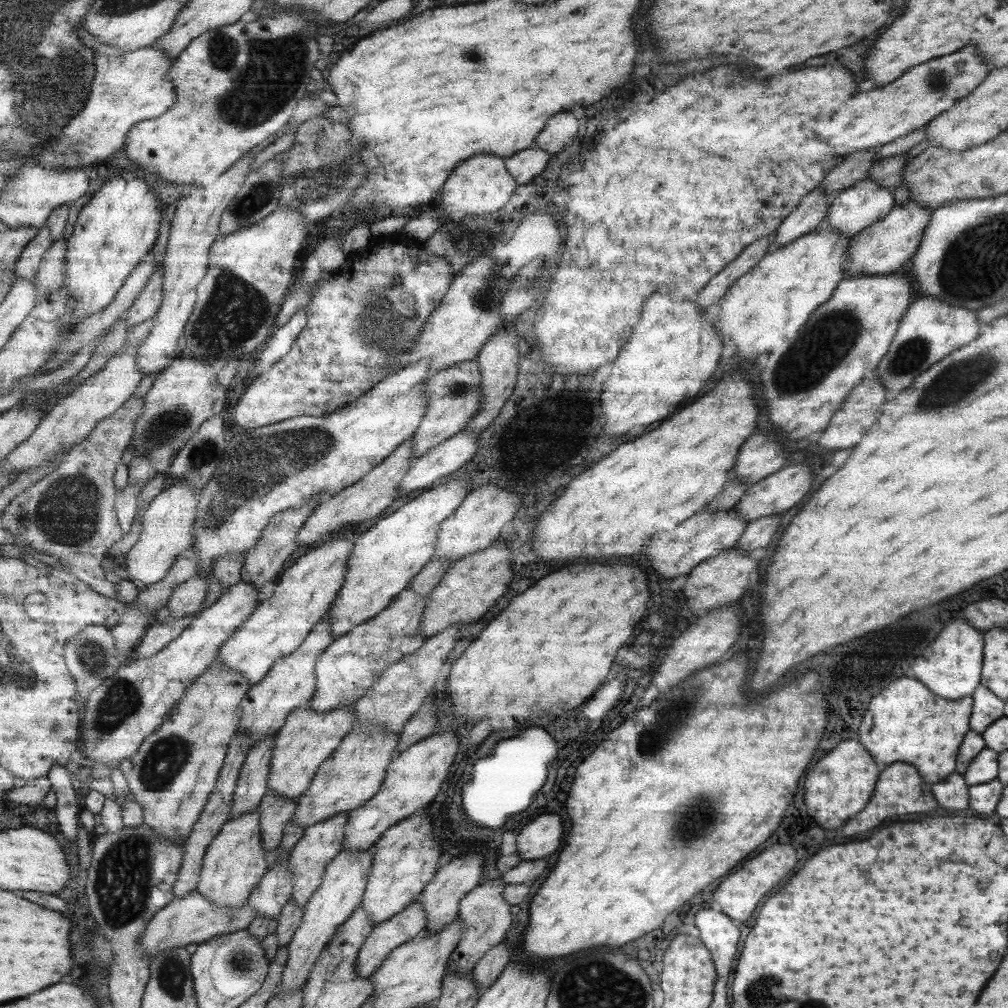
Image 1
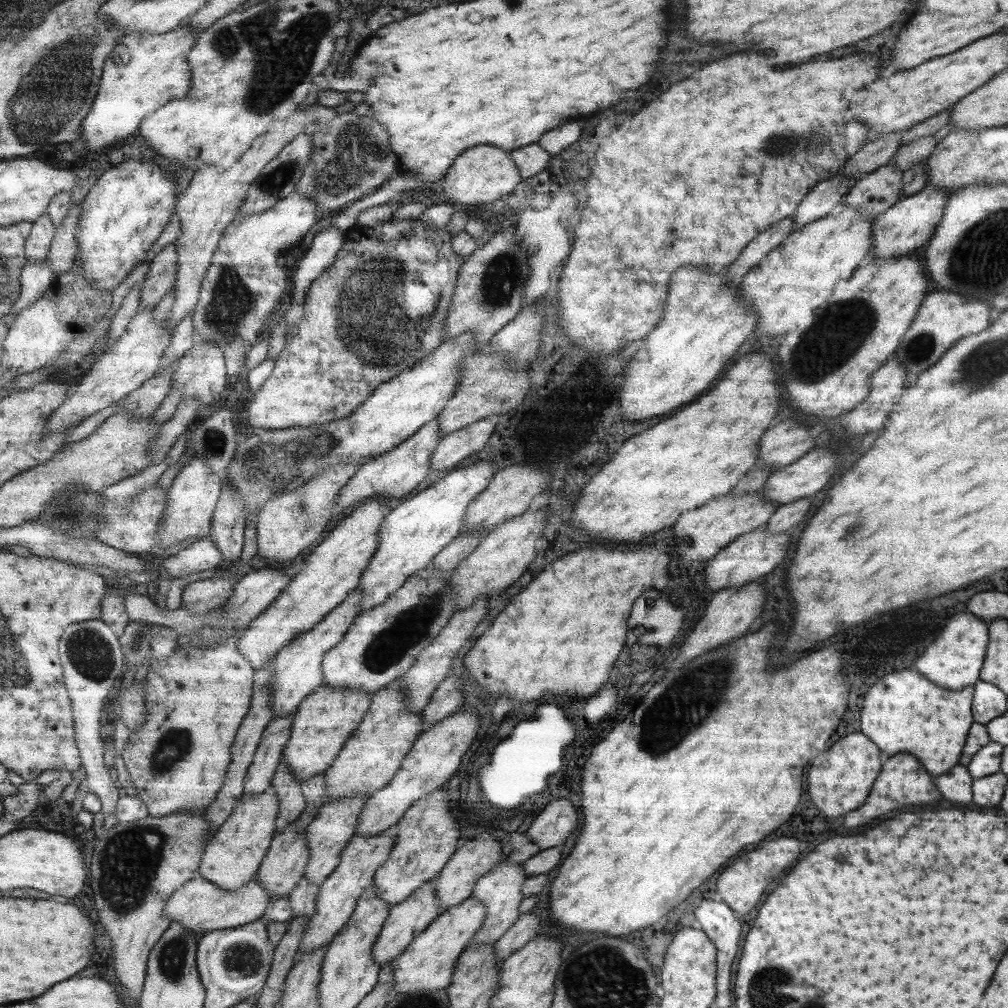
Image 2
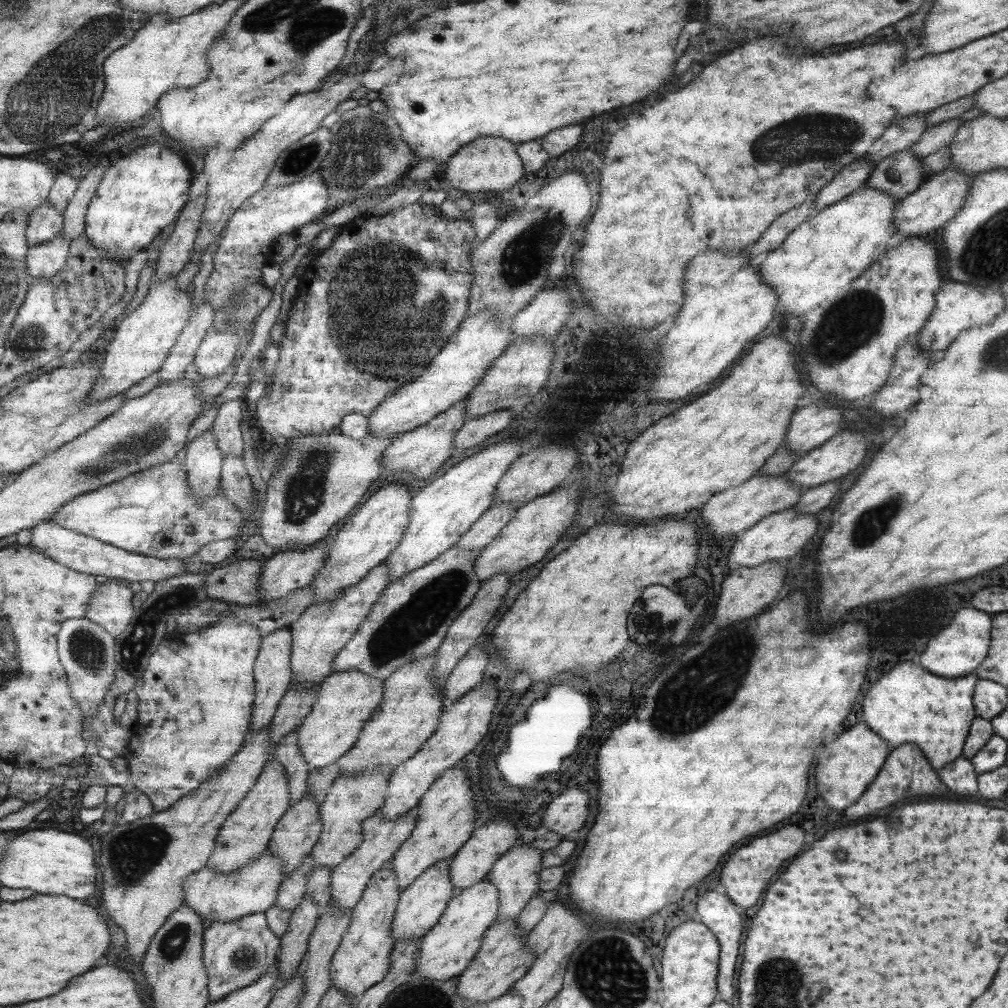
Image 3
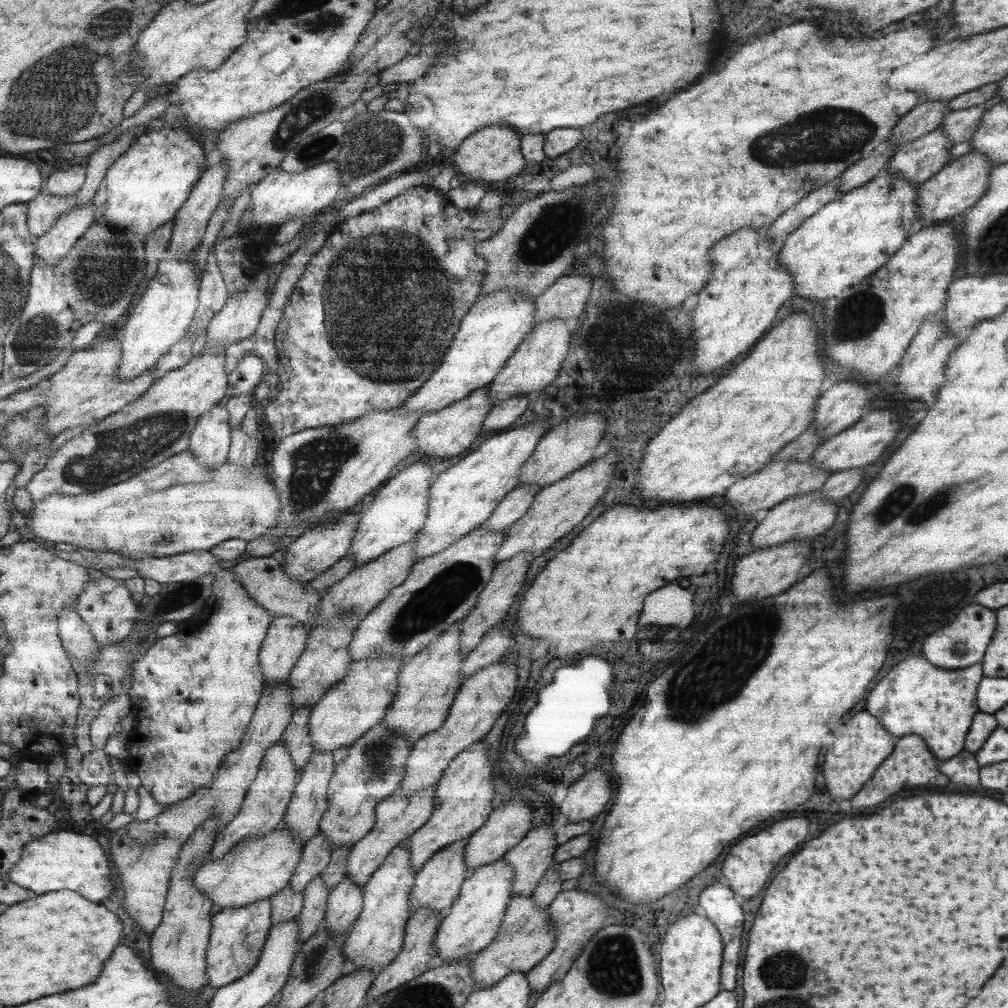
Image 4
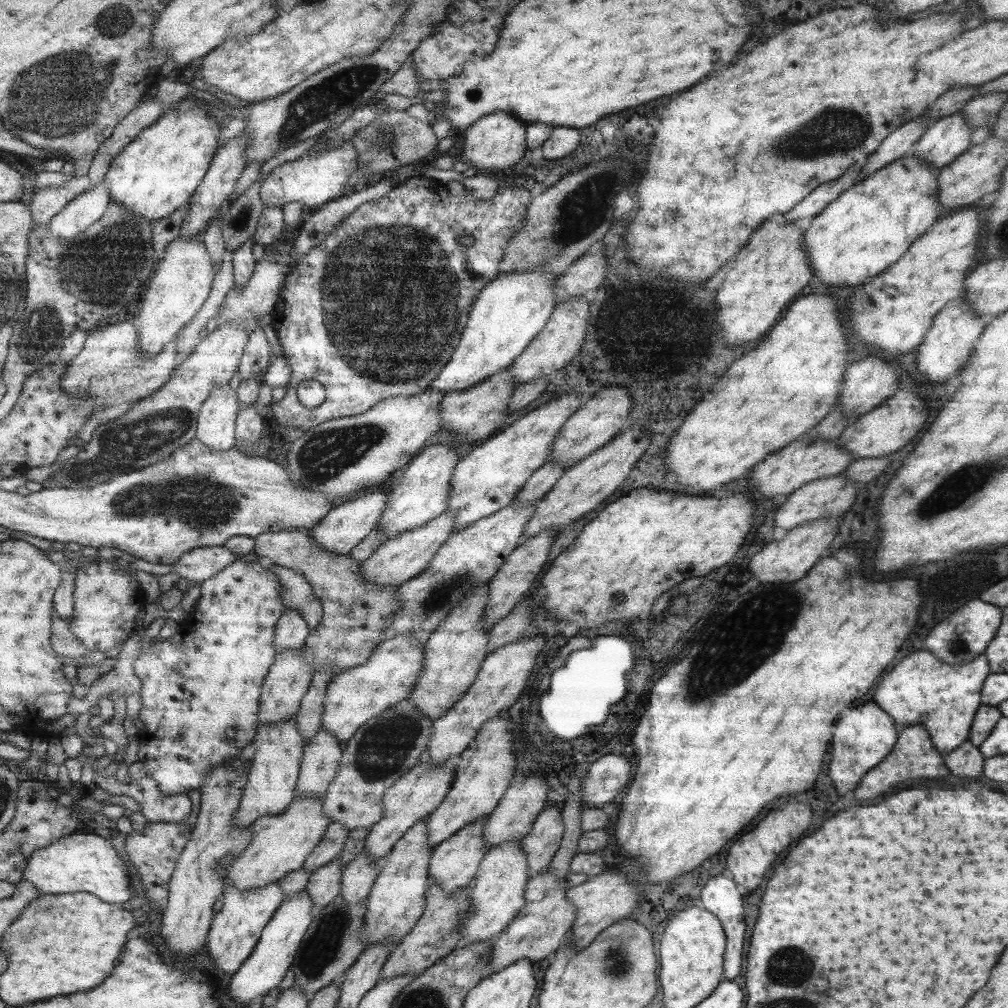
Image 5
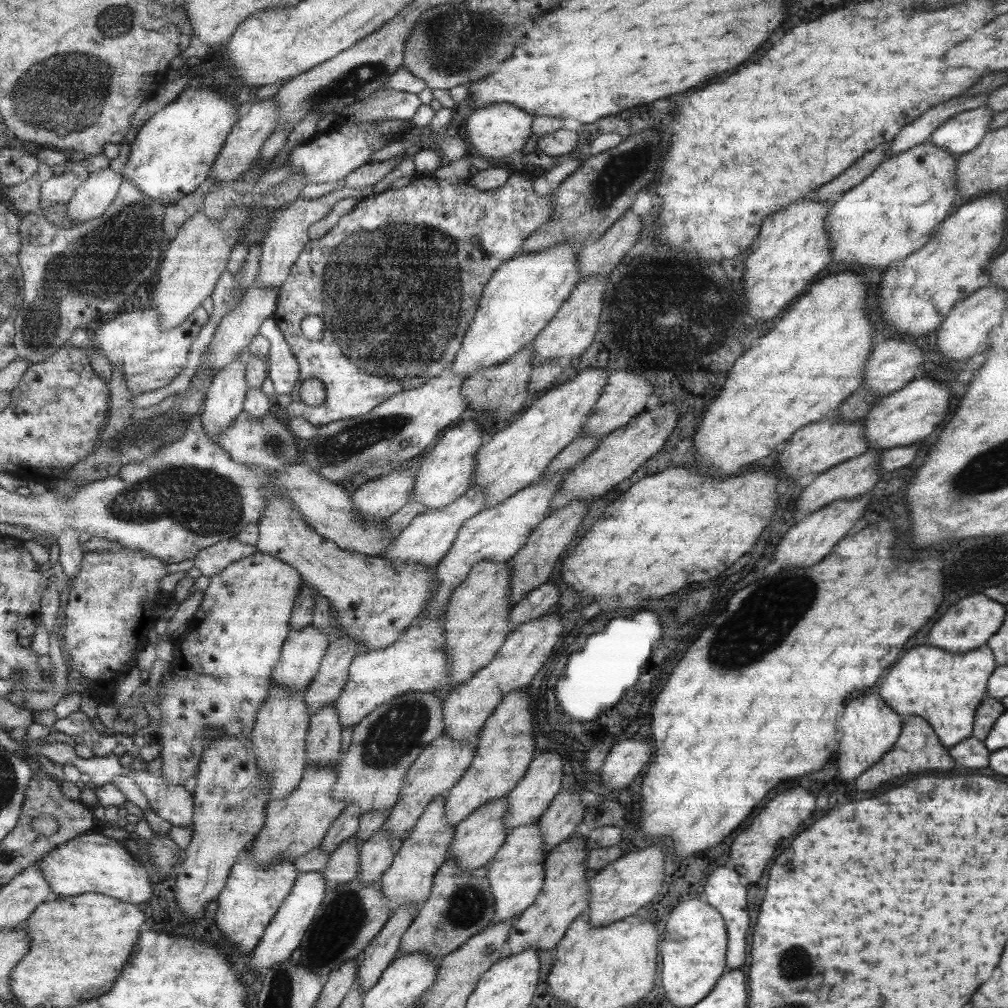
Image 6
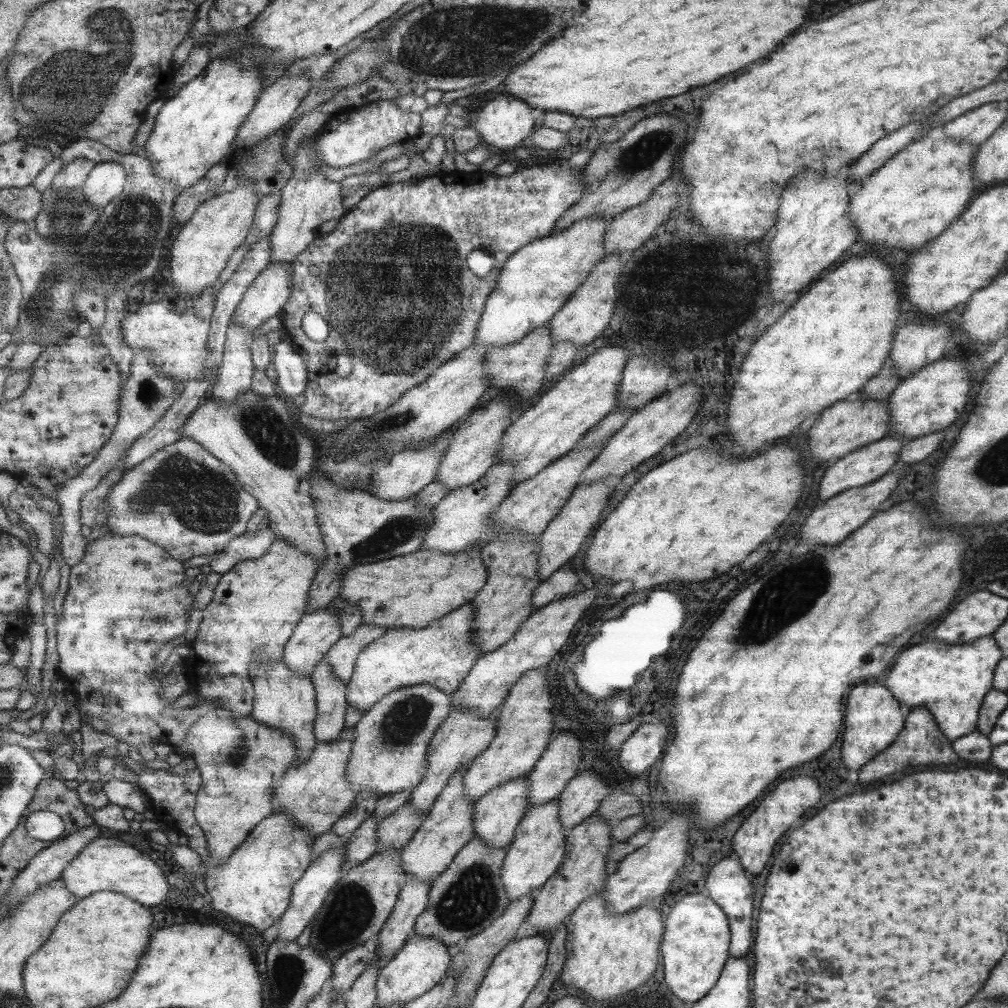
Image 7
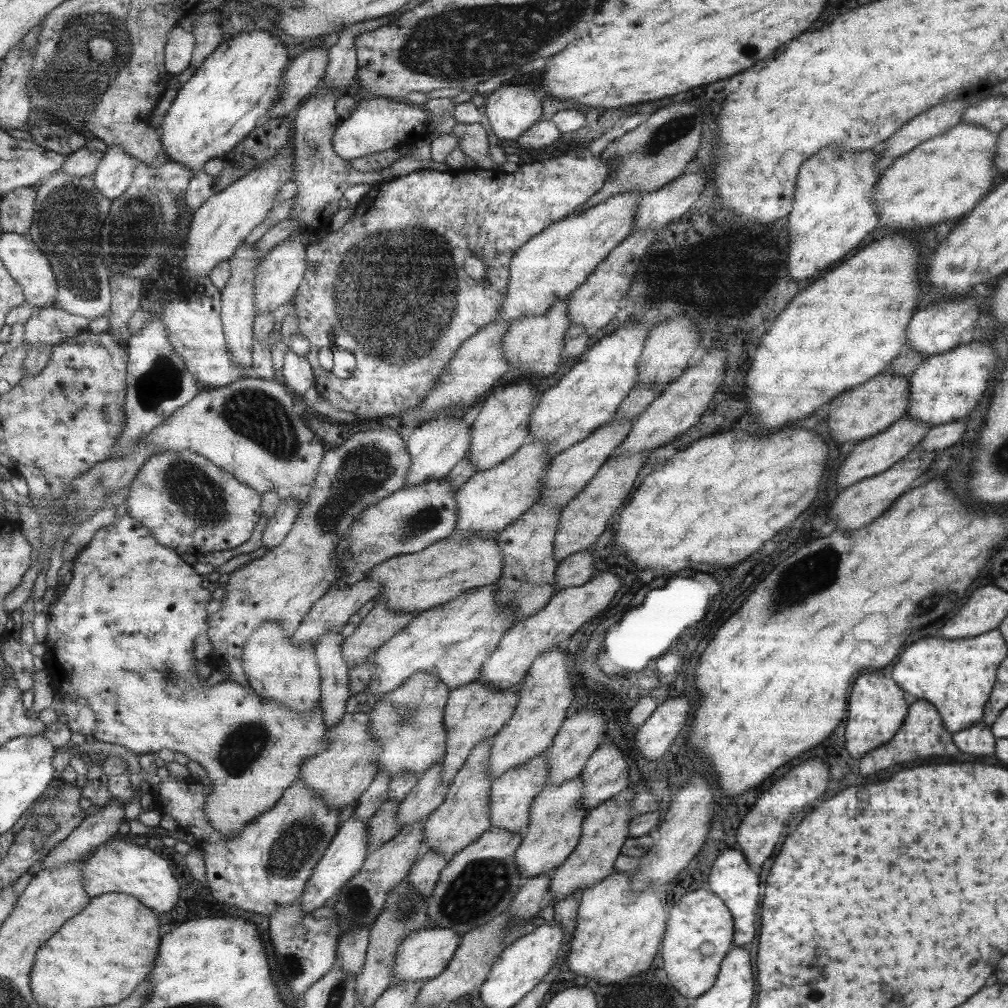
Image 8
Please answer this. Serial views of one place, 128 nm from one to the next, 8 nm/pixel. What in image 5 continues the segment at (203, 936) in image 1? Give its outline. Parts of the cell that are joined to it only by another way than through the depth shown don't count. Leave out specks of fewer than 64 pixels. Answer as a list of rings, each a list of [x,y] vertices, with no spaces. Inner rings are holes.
[[[307,797],[304,799],[294,799],[279,814],[265,815],[257,818],[257,820],[254,820],[253,825],[249,825],[254,832],[254,836],[252,836],[250,844],[247,845],[247,849],[231,862],[226,862],[226,860],[218,862],[218,865],[223,865],[226,868],[224,870],[226,886],[233,885],[240,891],[254,889],[267,883],[279,881],[292,870],[302,868],[303,861],[314,850],[314,846],[318,845],[319,840],[322,840],[330,824],[330,818],[323,812],[322,800],[308,799]]]

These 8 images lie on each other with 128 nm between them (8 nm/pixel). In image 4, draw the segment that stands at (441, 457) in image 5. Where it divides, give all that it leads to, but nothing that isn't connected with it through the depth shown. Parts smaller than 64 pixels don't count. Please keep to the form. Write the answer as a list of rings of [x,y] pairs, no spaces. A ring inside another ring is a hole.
[[[416,461],[400,470],[385,486],[379,487],[373,497],[372,504],[367,510],[360,511],[358,527],[354,532],[350,542],[348,552],[345,556],[353,556],[353,569],[367,564],[379,558],[381,554],[385,554],[390,548],[402,545],[404,542],[410,541],[416,536],[428,518],[428,494],[430,494],[430,486],[436,475],[431,471],[431,465],[427,462]]]

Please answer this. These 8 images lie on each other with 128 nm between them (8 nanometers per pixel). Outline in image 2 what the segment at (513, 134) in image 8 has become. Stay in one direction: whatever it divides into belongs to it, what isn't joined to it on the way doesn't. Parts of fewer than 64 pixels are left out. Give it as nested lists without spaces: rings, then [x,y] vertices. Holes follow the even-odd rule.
[[[485,145],[471,147],[459,153],[442,178],[441,190],[449,198],[449,204],[459,203],[462,206],[473,206],[503,198],[523,179],[509,152],[501,147]]]

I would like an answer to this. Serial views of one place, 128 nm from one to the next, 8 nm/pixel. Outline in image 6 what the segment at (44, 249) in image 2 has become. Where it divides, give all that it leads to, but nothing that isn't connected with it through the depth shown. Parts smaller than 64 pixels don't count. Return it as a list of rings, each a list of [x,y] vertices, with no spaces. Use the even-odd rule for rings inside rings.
[[[80,163],[60,176],[51,176],[42,183],[42,201],[40,213],[57,206],[57,203],[69,203],[76,195],[77,189],[90,177],[89,170]]]

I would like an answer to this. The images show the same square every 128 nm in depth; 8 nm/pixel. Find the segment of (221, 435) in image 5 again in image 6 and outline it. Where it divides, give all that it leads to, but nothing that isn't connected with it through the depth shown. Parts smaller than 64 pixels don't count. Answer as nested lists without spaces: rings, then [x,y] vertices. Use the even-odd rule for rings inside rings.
[[[239,356],[231,359],[205,390],[203,413],[197,415],[207,436],[225,430],[241,412],[246,397],[246,365]]]

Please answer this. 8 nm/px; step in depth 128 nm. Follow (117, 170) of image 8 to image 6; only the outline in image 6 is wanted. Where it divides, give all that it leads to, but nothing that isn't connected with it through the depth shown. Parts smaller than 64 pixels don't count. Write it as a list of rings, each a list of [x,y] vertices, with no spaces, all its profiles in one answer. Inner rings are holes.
[[[110,167],[93,171],[70,200],[67,220],[79,224],[103,216],[112,206],[125,181],[123,173],[115,172]]]

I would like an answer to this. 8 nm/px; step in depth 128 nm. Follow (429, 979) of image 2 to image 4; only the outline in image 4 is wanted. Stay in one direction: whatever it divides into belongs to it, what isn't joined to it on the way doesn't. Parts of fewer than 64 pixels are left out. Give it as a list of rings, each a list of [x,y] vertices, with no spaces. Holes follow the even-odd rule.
[[[503,858],[478,866],[463,881],[458,897],[447,908],[438,926],[434,939],[435,950],[438,952],[437,963],[458,959],[467,953],[477,953],[485,949],[494,940],[506,909],[513,899],[512,880],[514,868]]]

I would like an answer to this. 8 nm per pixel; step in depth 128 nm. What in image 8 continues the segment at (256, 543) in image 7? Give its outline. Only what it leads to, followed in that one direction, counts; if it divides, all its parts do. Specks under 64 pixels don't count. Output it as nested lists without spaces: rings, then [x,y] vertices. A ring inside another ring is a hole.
[[[291,497],[284,498],[275,509],[274,516],[268,519],[263,529],[260,547],[273,548],[277,546],[285,535],[291,530],[292,524],[298,515],[296,500]]]

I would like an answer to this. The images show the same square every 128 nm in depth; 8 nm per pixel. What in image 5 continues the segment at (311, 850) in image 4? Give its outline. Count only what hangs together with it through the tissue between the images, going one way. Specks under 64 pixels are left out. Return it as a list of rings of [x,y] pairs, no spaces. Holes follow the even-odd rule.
[[[336,820],[333,824],[328,825],[324,837],[319,840],[318,845],[314,846],[314,850],[303,861],[302,868],[313,872],[326,862],[337,858],[342,851],[348,831],[345,825],[338,823]]]

